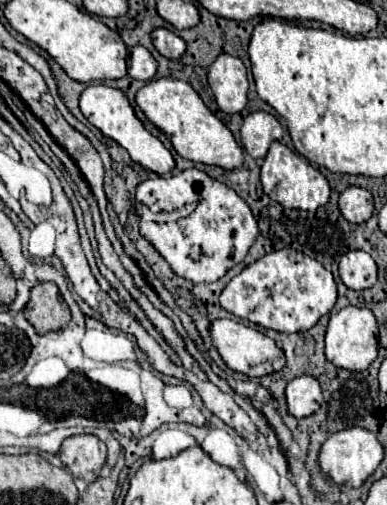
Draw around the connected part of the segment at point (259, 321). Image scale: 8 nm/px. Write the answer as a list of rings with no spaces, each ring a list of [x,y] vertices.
[[[289,247],[267,253],[247,265],[227,283],[219,295],[221,307],[235,317],[283,333],[299,333],[311,329],[323,315],[333,309],[335,299],[337,285],[333,273],[317,259]]]

